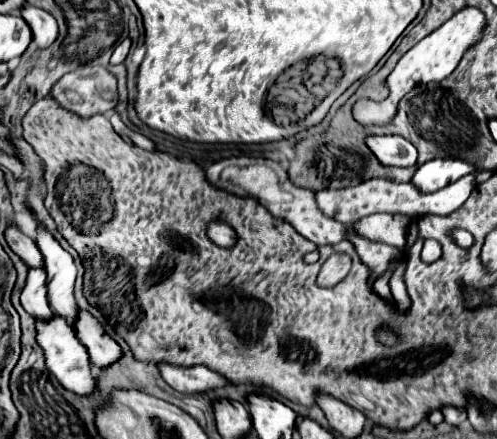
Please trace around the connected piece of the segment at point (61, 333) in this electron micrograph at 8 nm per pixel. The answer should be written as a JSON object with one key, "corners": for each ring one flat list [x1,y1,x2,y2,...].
{"corners":[[53,314,53,318,49,320,35,318,35,330,37,330,35,340,45,354,45,364,57,376,57,380,75,394,81,394,81,396,93,394,95,376,91,374,91,360,87,358,87,350,79,346,79,340,75,338,75,334,71,334,71,326,65,322,65,318,61,318,59,314]]}

